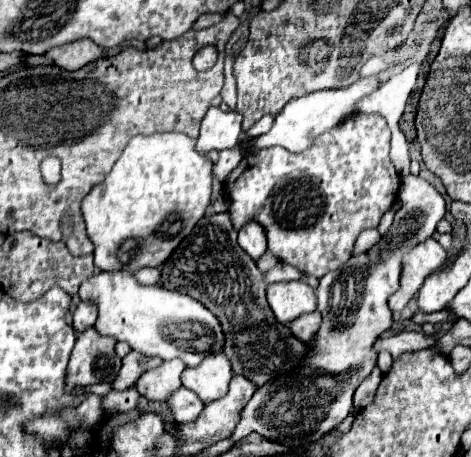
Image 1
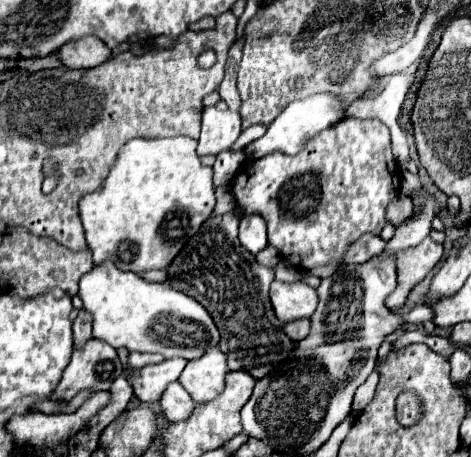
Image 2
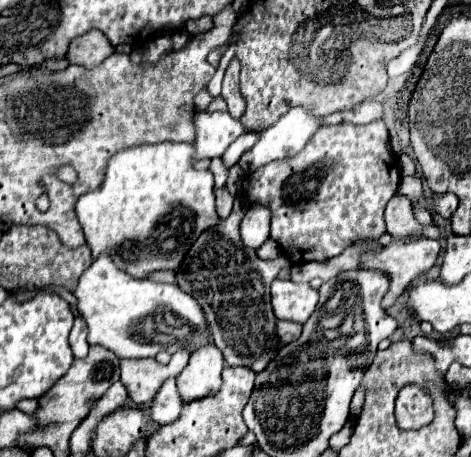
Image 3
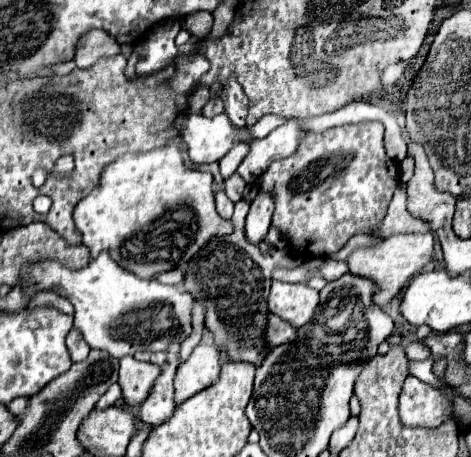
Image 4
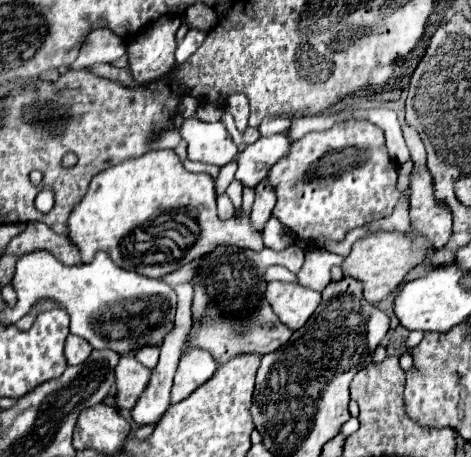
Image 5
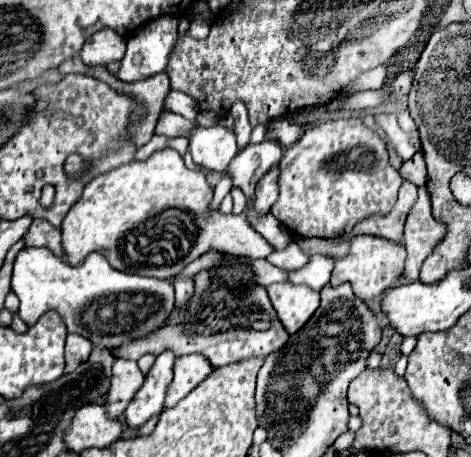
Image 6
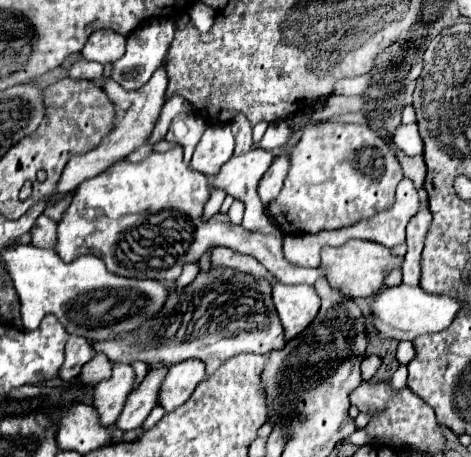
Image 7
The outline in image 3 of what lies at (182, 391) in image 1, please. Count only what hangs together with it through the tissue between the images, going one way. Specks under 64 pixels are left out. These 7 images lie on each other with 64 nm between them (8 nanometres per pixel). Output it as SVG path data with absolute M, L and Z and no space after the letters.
M174 378L166 380L160 386L160 392L150 402L150 420L158 422L158 424L170 424L172 420L176 420L180 416L182 408L184 408L184 402L178 396Z

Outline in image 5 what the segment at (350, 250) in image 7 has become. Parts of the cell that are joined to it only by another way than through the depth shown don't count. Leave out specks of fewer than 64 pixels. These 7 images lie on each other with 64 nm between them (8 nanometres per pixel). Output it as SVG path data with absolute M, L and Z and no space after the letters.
M374 232L364 238L358 238L352 246L352 252L348 254L348 258L344 258L340 266L342 278L358 280L364 288L364 298L370 304L380 302L382 298L392 294L400 286L404 276L426 258L424 242L424 238L414 238L412 242L410 236L402 232Z

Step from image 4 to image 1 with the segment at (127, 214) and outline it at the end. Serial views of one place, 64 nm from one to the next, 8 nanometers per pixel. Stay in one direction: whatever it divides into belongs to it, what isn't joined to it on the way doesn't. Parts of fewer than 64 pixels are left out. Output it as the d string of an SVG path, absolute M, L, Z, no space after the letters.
M150 134L134 136L114 164L112 172L84 200L82 214L86 232L94 244L94 264L98 270L136 272L146 266L160 266L192 232L194 224L204 216L212 193L213 163L196 152L196 140L186 134Z

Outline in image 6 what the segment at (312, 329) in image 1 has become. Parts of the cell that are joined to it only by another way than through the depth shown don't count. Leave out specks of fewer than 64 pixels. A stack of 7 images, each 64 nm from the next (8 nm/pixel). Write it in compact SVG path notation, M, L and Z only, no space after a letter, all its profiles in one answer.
M210 286L202 294L194 292L188 308L174 308L172 316L168 316L158 330L144 336L144 340L128 340L128 344L120 344L120 348L110 348L110 352L124 360L138 360L144 354L158 356L166 350L176 352L176 358L184 354L202 354L212 368L220 368L248 356L264 358L280 350L286 342L288 332L280 324L264 286L242 288L240 292L228 286Z

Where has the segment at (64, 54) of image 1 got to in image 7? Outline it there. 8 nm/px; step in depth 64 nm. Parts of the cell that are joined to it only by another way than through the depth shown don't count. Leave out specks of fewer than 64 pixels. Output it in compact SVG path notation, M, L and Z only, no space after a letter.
M100 30L88 38L88 42L82 50L82 56L86 60L110 64L110 62L116 62L124 52L126 52L124 36L120 36L118 32L112 32L112 30Z

